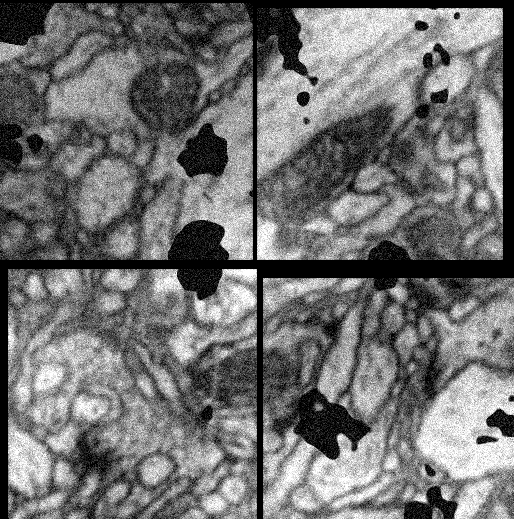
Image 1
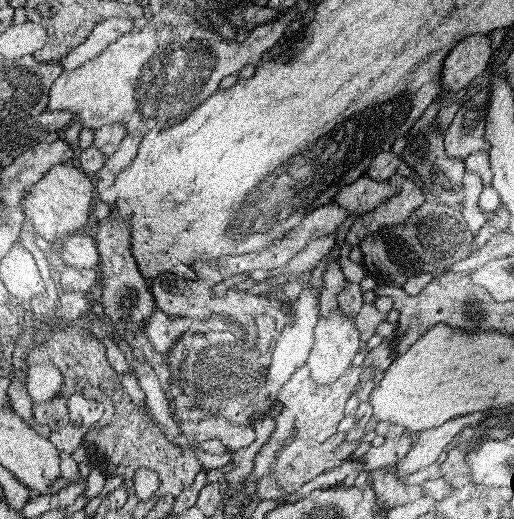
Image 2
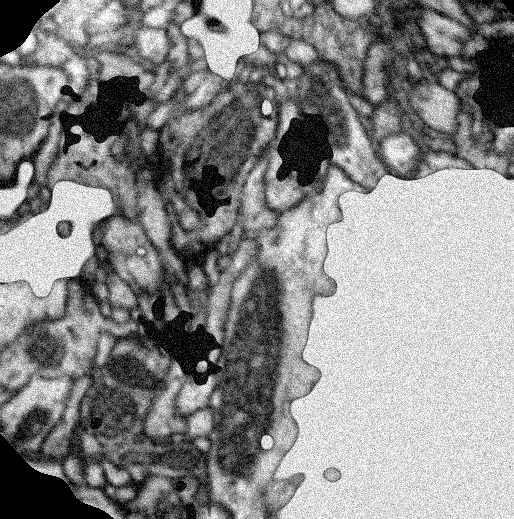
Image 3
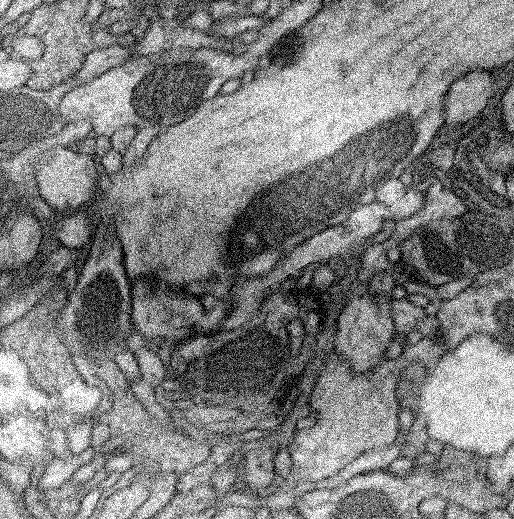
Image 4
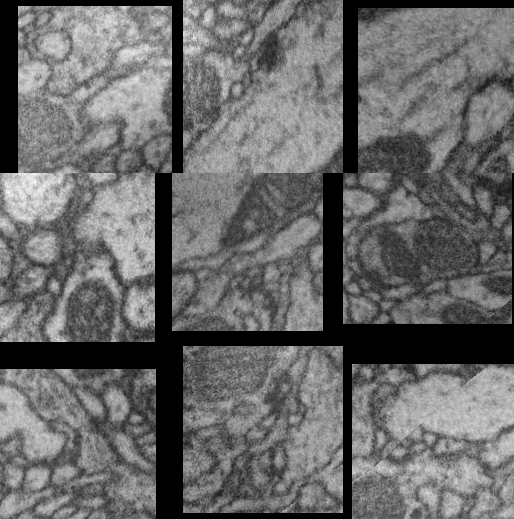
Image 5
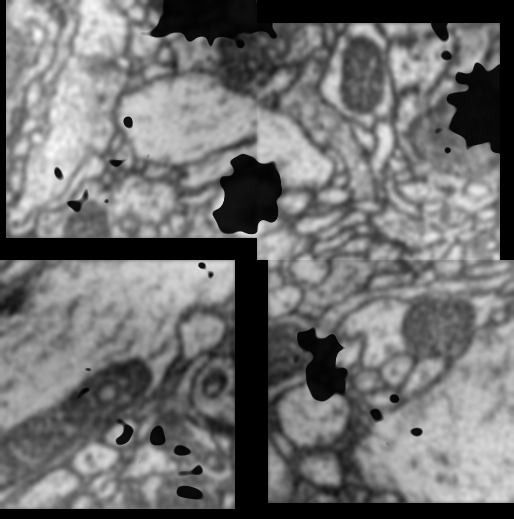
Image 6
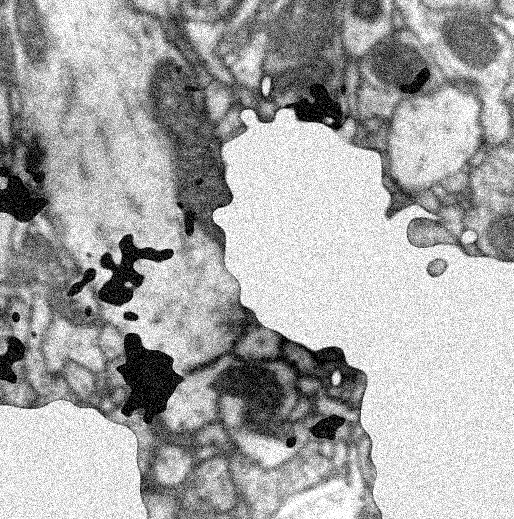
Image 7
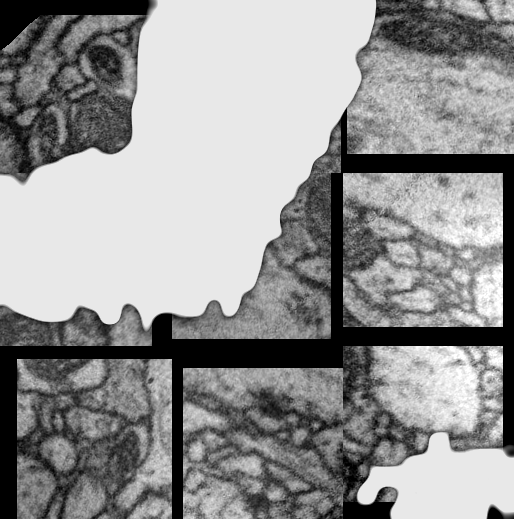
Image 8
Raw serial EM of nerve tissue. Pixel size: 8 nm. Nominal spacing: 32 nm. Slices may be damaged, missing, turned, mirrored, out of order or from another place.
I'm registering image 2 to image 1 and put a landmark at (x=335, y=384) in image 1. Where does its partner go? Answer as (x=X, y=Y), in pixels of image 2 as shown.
(x=292, y=358)

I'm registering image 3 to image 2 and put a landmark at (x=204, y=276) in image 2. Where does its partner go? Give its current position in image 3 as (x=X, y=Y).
(x=260, y=214)

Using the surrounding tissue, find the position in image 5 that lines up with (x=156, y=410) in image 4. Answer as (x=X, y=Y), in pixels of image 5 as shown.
(x=126, y=447)

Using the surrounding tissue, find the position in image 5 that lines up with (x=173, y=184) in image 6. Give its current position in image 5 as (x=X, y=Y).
(x=475, y=458)

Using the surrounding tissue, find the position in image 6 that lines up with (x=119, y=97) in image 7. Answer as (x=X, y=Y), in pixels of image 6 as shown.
(x=93, y=344)

